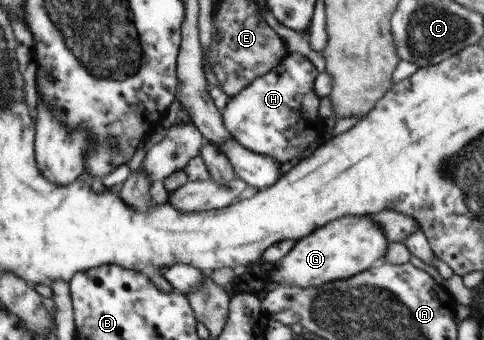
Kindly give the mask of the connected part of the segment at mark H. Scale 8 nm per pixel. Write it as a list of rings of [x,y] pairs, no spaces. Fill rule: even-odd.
[[[287,52],[279,64],[228,99],[220,114],[222,125],[244,149],[268,156],[279,165],[296,162],[309,148],[309,144],[303,144],[303,126],[297,126],[297,118],[309,124],[317,120],[320,98],[313,92],[313,78],[317,74],[307,58]]]

